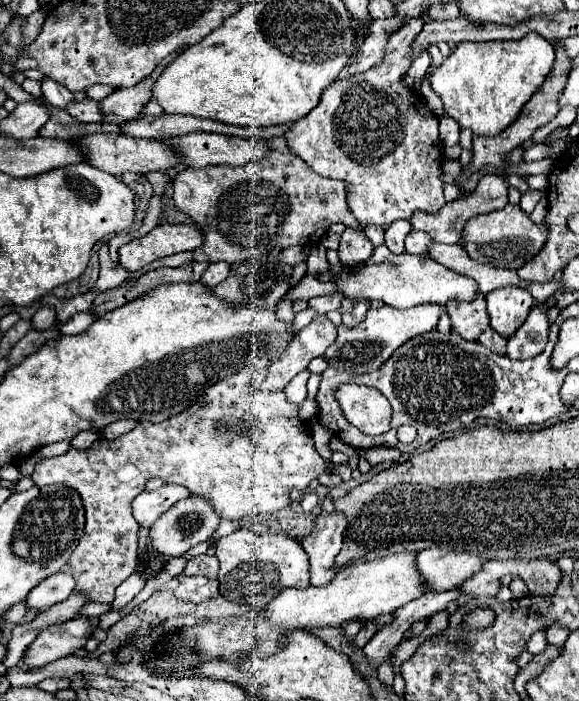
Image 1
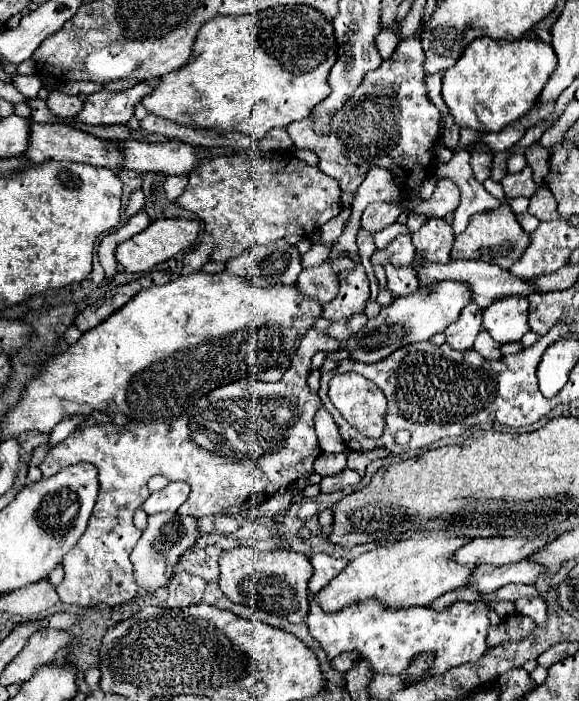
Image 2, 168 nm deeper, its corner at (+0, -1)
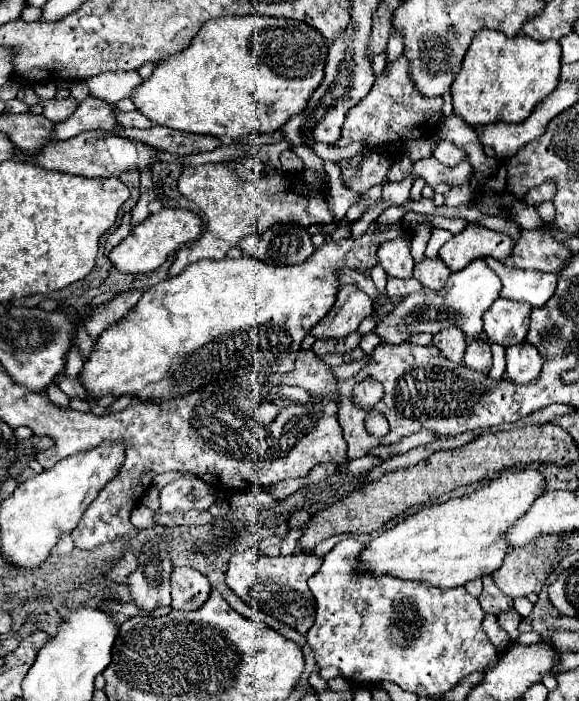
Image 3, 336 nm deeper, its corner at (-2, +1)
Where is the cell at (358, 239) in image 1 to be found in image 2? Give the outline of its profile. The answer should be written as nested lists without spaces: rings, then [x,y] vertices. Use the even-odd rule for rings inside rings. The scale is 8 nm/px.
[[[355,262],[355,268],[343,270],[339,274],[339,284],[339,296],[323,306],[323,314],[333,322],[365,310],[365,300],[369,298],[369,280],[361,262]]]

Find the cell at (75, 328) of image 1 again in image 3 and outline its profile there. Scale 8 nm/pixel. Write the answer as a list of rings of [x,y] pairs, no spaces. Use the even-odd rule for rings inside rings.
[[[73,346],[73,348],[69,350],[69,356],[67,356],[67,366],[65,366],[65,374],[67,374],[69,378],[77,378],[77,380],[79,380],[81,368],[83,368],[81,352],[77,350],[77,346]]]

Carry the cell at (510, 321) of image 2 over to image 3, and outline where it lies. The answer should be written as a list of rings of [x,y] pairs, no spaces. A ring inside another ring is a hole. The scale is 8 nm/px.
[[[499,298],[483,316],[489,342],[497,342],[501,346],[521,344],[529,330],[529,314],[529,304]]]

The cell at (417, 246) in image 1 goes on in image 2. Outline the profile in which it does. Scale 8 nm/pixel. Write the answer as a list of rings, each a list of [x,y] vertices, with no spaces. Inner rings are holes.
[[[399,234],[393,242],[389,242],[383,250],[375,250],[371,256],[373,264],[385,264],[391,262],[395,266],[407,266],[413,262],[415,246],[411,242],[409,234]]]

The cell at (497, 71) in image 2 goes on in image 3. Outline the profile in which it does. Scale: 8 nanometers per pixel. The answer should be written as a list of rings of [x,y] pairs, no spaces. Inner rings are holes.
[[[479,30],[463,58],[463,68],[451,86],[453,114],[461,116],[473,128],[493,122],[521,122],[533,112],[537,102],[557,88],[559,76],[559,42],[537,42],[525,34],[509,38],[495,30]]]

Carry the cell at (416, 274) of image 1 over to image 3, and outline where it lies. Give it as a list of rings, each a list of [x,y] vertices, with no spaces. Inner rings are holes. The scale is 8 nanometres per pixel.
[[[489,258],[489,266],[499,276],[503,290],[501,296],[517,302],[529,302],[533,308],[545,306],[557,286],[557,274],[543,274],[537,270],[517,270],[503,262]]]

